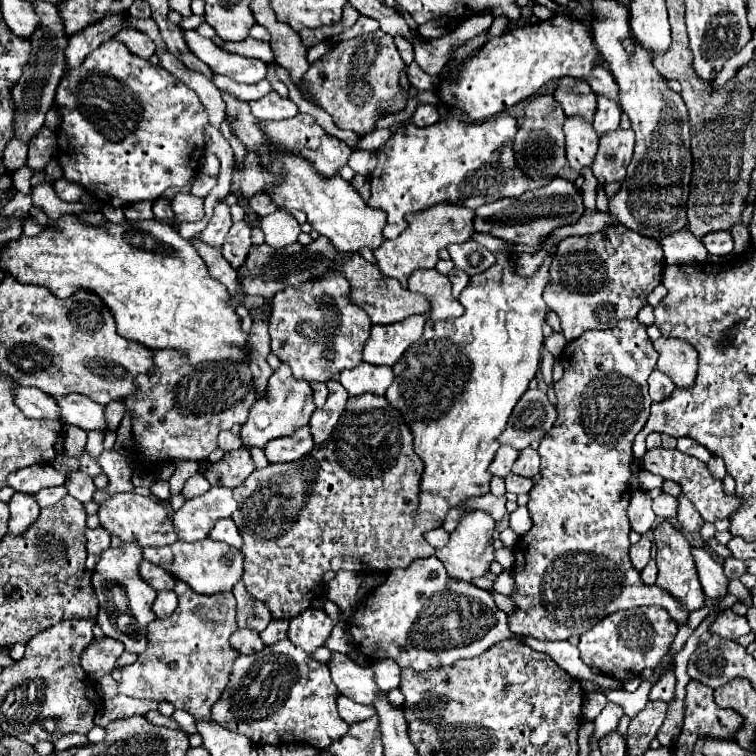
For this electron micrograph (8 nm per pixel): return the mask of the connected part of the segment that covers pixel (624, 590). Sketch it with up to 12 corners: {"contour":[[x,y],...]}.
{"contour":[[645,325],[561,353],[513,633],[583,635],[685,607],[629,561]]}

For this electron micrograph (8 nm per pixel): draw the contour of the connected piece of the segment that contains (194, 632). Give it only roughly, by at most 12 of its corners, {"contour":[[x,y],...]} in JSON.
{"contour":[[175,583],[173,617],[117,691],[211,719],[229,683],[233,593]]}

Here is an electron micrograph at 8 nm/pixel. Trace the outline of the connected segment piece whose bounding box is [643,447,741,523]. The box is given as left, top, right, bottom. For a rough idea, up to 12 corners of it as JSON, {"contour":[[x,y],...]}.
{"contour":[[651,449],[647,471],[673,479],[699,515],[729,519],[741,497],[723,491],[707,463],[679,449]]}

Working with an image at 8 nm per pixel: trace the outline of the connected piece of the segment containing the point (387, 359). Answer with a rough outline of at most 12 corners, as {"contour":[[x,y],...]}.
{"contour":[[427,317],[373,325],[363,349],[371,365],[395,365],[421,337]]}

